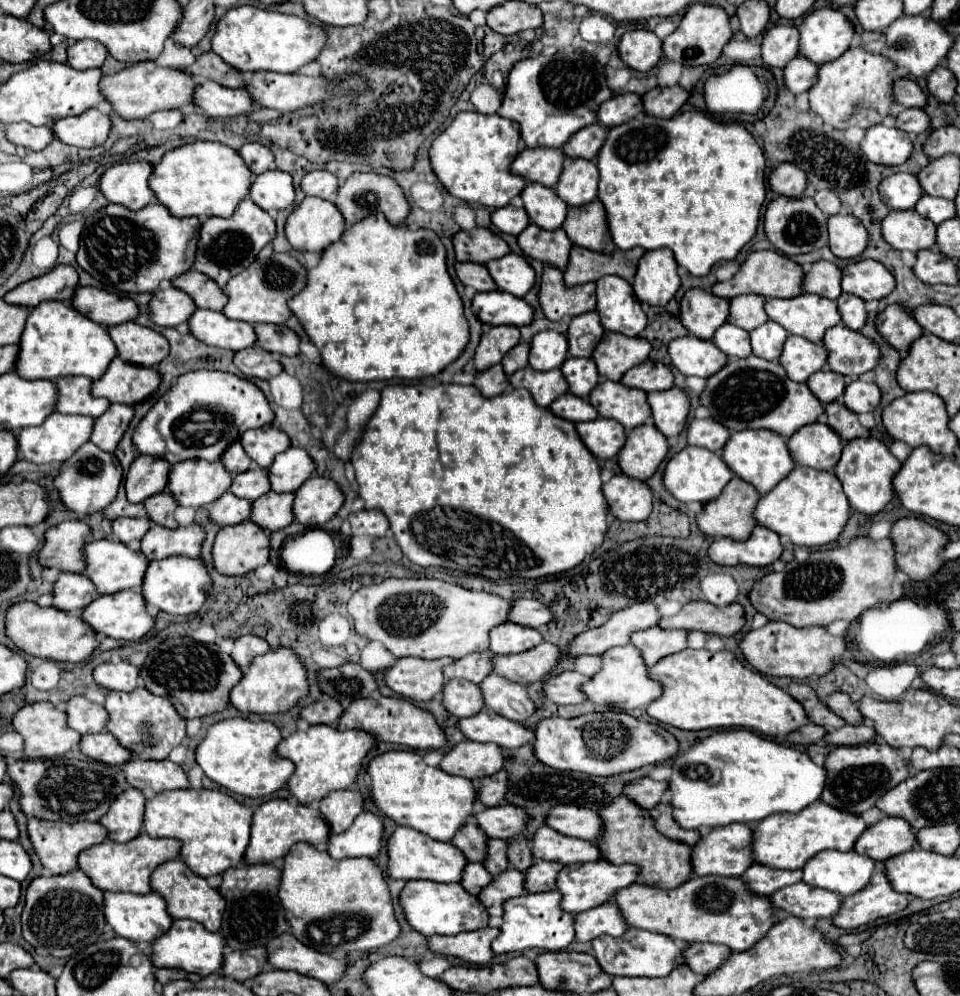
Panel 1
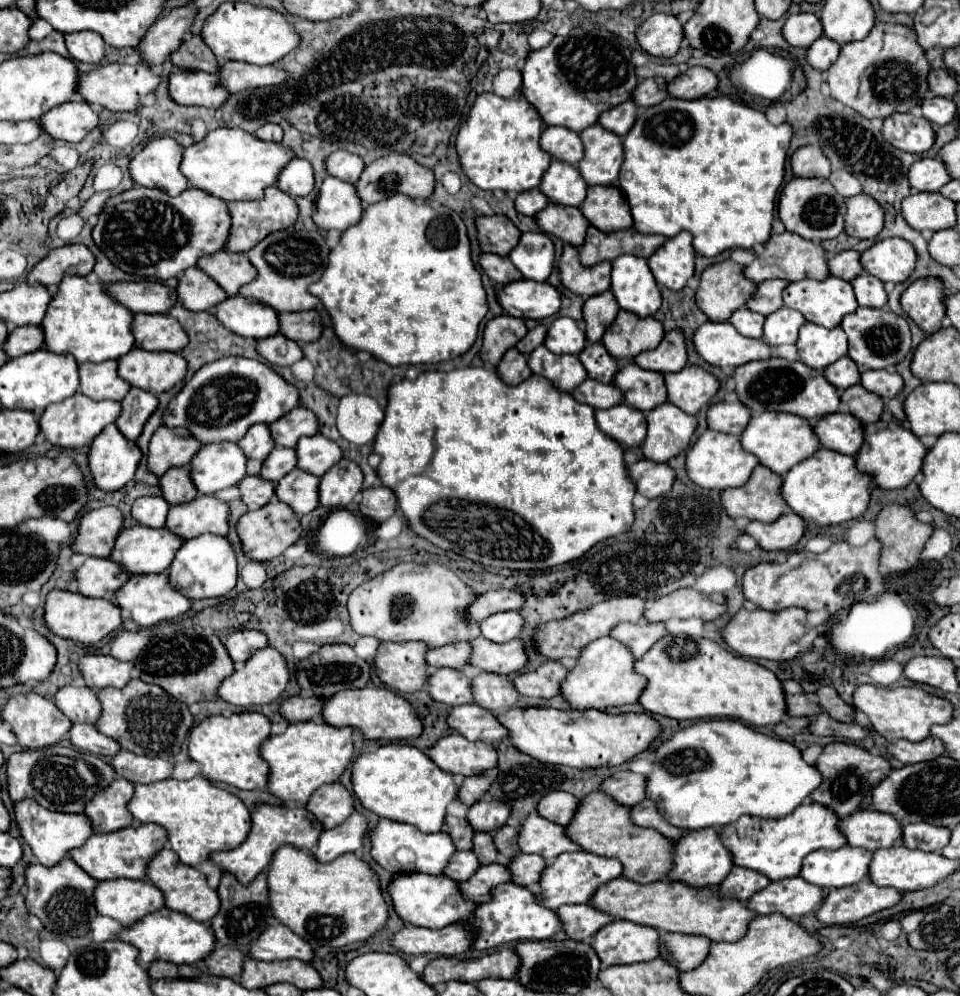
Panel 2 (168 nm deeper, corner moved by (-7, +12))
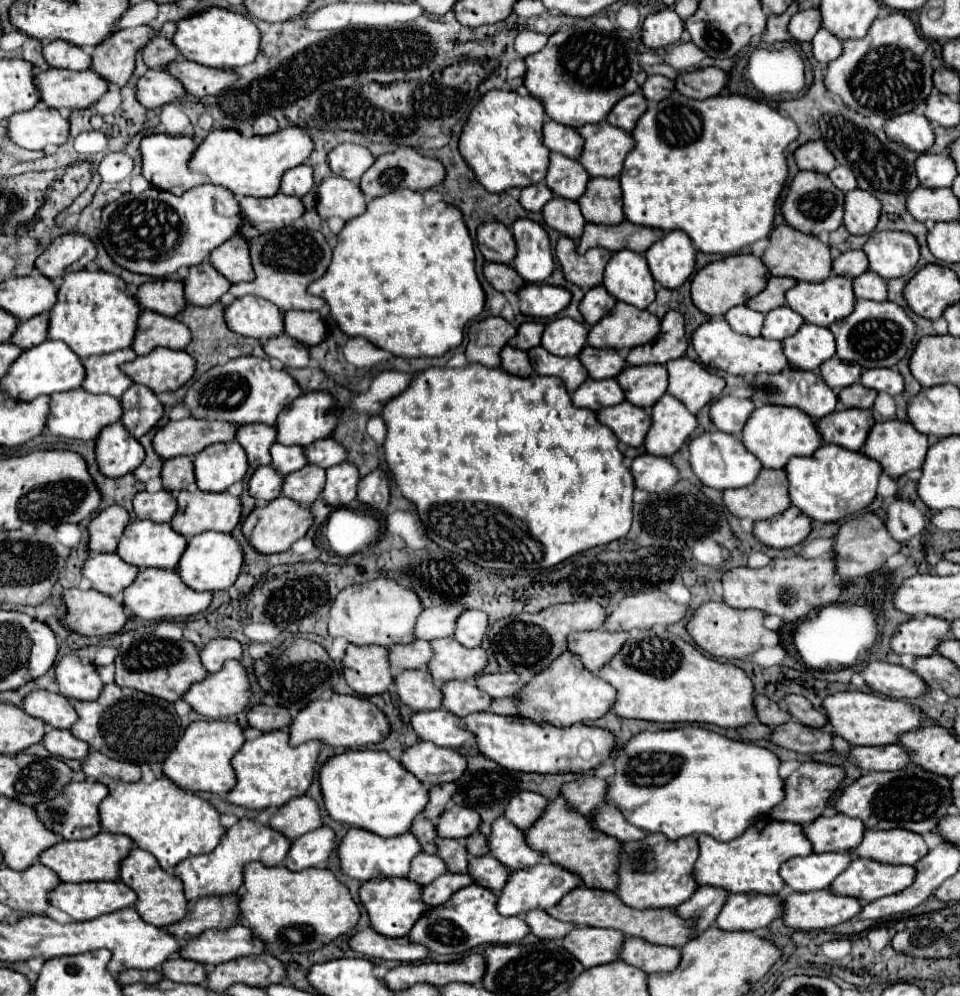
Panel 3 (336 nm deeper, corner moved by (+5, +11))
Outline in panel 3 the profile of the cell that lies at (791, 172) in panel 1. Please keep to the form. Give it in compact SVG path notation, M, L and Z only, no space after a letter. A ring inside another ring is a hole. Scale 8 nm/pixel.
M810 140L810 142L802 144L794 152L794 158L796 158L796 164L800 170L830 172L836 168L836 160L822 140Z

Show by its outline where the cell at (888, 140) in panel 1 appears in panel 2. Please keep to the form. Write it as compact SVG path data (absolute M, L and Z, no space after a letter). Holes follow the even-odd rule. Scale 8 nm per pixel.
M892 113L884 119L882 137L890 145L906 153L924 153L934 145L934 131L930 121L912 113Z

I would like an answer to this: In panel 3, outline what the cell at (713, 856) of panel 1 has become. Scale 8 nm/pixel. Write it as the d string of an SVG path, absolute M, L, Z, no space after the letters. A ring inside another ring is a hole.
M648 834L642 840L622 842L618 858L618 888L616 896L630 908L676 908L686 902L694 892L692 864L696 862L696 838L684 836L684 840L664 840L664 836Z

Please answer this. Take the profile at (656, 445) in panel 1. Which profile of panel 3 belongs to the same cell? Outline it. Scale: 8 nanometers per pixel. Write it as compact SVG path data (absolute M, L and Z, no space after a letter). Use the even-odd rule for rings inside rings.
M664 394L660 402L652 406L652 426L646 436L644 448L654 456L672 456L690 434L698 428L698 420L688 408L670 394Z

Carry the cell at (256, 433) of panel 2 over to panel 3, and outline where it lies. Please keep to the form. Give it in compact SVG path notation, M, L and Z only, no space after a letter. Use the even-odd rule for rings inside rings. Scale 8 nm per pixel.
M246 424L238 428L236 440L246 450L250 468L258 468L264 464L270 464L270 446L276 442L276 426L268 424Z

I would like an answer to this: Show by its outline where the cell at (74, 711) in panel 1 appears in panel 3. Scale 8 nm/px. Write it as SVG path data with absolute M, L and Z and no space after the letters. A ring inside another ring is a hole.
M34 690L26 694L22 710L52 728L70 728L76 722L76 712L70 702L64 696L48 690Z

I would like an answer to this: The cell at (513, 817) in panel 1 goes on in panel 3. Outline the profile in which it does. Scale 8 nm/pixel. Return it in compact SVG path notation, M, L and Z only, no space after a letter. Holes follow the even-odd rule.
M454 804L454 806L448 806L446 812L442 812L440 818L436 820L436 834L440 838L462 840L472 832L476 832L478 824L480 824L480 816L476 812Z

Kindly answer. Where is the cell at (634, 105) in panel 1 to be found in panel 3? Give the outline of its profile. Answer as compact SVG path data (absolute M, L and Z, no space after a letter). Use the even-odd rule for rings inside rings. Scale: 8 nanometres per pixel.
M648 76L640 90L646 96L646 100L660 102L660 100L668 98L676 90L676 82L666 78L666 76Z

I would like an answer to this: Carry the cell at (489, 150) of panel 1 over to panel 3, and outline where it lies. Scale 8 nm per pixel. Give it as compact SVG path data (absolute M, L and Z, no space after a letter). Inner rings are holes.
M492 90L474 106L460 136L460 152L464 160L470 164L470 168L474 168L476 180L488 192L504 192L514 186L526 188L530 184L538 184L540 180L544 180L548 172L548 156L550 156L550 150L542 142L544 118L546 118L546 112L538 98L520 96L518 92L512 92L512 90Z

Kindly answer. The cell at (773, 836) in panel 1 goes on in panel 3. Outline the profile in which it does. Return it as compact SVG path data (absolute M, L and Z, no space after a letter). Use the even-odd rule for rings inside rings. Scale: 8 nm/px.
M758 820L734 840L718 842L712 836L698 836L700 854L694 864L694 880L698 886L714 886L722 888L728 894L768 894L776 896L786 886L778 874L780 864L794 856L808 856L812 846L804 840L800 824L780 824L774 820Z

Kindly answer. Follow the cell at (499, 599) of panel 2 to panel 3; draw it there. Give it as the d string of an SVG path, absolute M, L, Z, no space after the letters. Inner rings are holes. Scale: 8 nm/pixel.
M446 604L436 608L424 608L416 620L414 626L414 638L416 640L436 640L452 636L452 628L456 624L456 616L460 616L464 608L458 604Z

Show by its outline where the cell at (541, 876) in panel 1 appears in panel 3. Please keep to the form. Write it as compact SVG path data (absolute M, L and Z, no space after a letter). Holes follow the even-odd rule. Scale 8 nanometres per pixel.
M470 856L468 858L468 872L466 872L476 884L488 888L488 890L496 890L500 892L500 888L504 886L504 880L508 878L508 870L500 868L500 864L496 864L496 860L492 860L492 856Z

